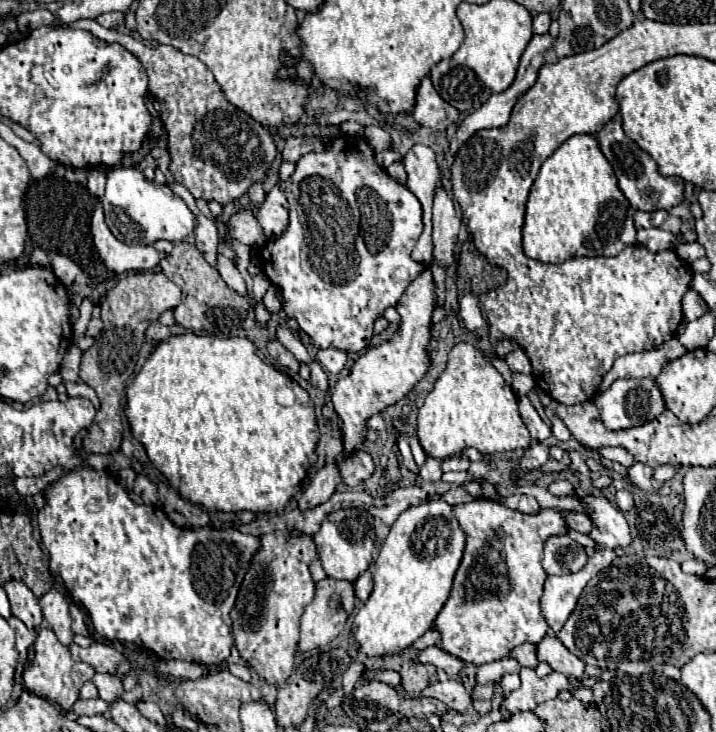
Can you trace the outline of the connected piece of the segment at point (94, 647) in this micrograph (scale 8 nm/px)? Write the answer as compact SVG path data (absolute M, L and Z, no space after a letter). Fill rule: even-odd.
M72 643L70 653L76 661L84 661L84 663L92 665L98 673L112 673L112 675L116 671L116 665L124 659L124 655L118 653L114 647L108 647L108 645L102 645L102 643L92 643L86 649Z

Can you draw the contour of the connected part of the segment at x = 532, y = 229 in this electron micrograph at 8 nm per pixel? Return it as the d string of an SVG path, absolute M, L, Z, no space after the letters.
M572 135L542 163L534 179L522 229L524 253L530 259L560 265L572 257L614 257L634 243L632 207L618 189L596 137Z

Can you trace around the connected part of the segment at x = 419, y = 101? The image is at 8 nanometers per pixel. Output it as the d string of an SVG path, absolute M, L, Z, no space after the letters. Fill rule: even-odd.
M424 77L422 83L418 85L416 103L410 115L414 117L416 123L436 131L444 131L448 125L458 121L458 111L436 93L430 77Z

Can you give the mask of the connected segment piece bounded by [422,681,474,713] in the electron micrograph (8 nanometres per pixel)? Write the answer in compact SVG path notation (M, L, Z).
M438 681L436 685L430 685L422 691L424 697L434 697L434 699L440 699L442 703L446 703L450 709L458 711L458 713L464 713L474 697L464 689L464 685L460 681Z

